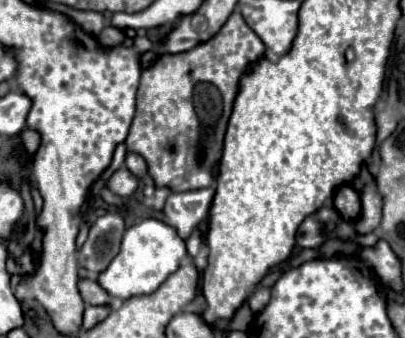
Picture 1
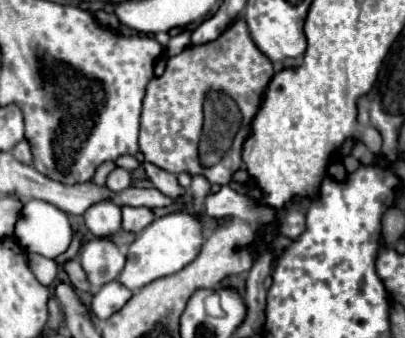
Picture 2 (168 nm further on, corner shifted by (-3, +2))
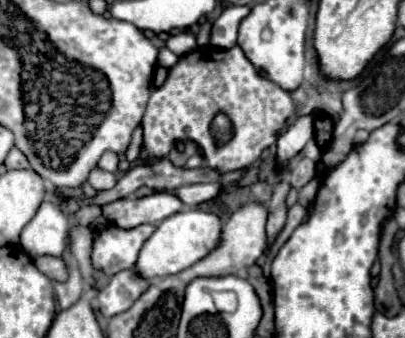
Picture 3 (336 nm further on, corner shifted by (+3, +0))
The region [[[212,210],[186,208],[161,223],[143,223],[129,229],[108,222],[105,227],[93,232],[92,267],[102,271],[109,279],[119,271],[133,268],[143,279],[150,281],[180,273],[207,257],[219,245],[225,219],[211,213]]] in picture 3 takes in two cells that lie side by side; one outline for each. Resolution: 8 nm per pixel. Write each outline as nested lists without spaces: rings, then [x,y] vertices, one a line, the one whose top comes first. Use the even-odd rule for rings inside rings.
[[[186,208],[156,224],[151,237],[145,241],[136,263],[136,271],[150,281],[180,273],[207,257],[221,241],[224,217],[217,217],[209,208]]]
[[[108,222],[105,227],[93,232],[93,245],[90,256],[92,267],[102,271],[109,279],[119,271],[136,268],[139,252],[141,252],[145,241],[151,237],[155,229],[156,224],[152,223],[143,223],[137,225],[137,227],[125,229]]]

